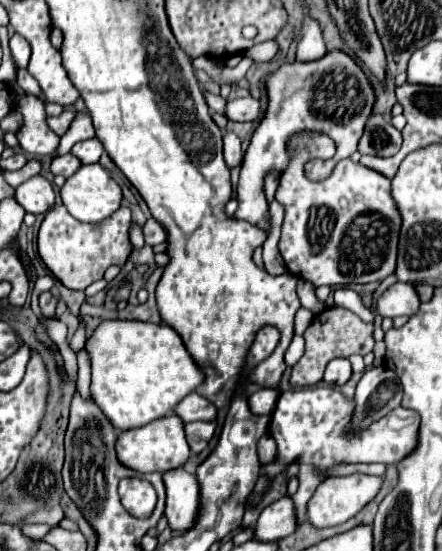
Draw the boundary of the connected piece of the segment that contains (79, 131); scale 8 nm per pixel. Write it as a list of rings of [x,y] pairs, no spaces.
[[[78,113],[74,123],[70,125],[70,129],[66,131],[66,135],[60,139],[60,147],[58,147],[58,155],[66,155],[70,153],[72,145],[78,143],[78,141],[84,141],[84,139],[90,139],[94,137],[94,127],[92,127],[92,119],[88,113]]]

